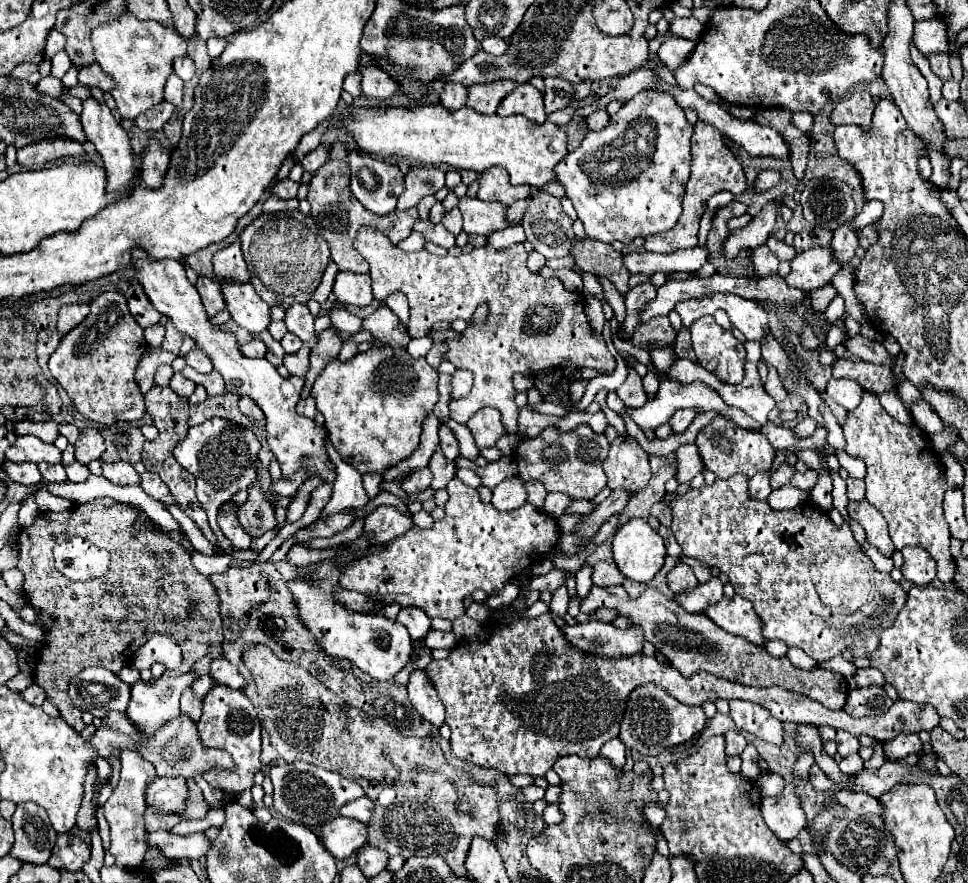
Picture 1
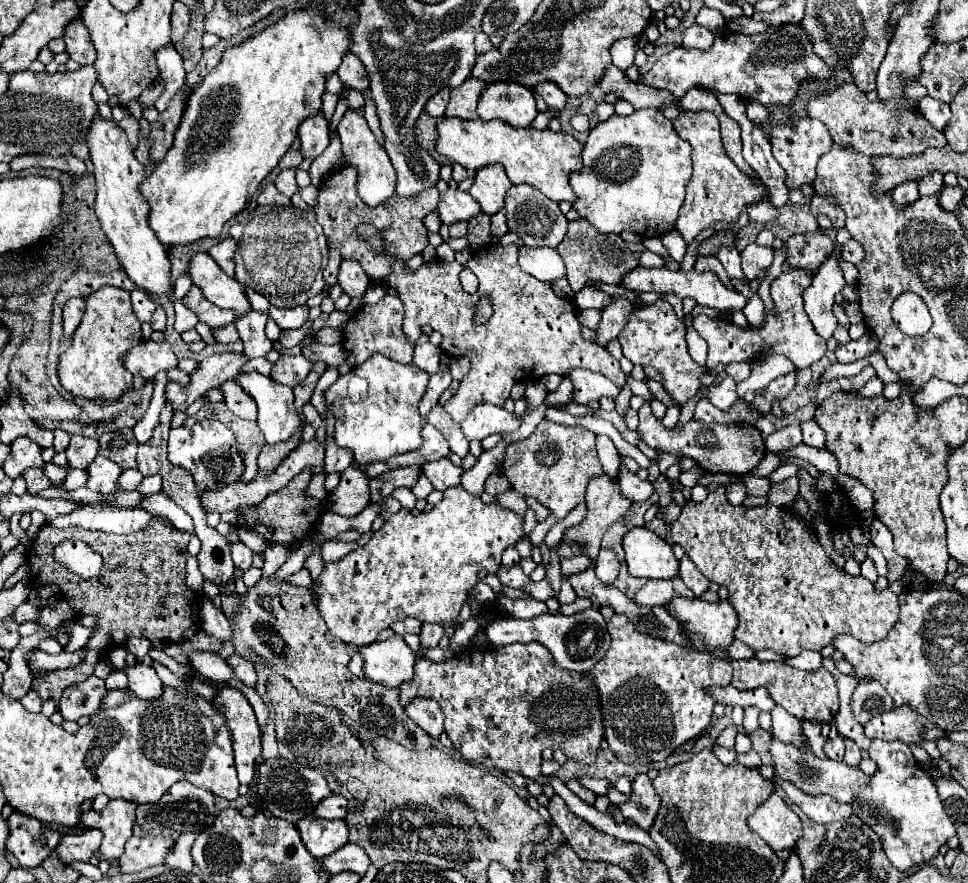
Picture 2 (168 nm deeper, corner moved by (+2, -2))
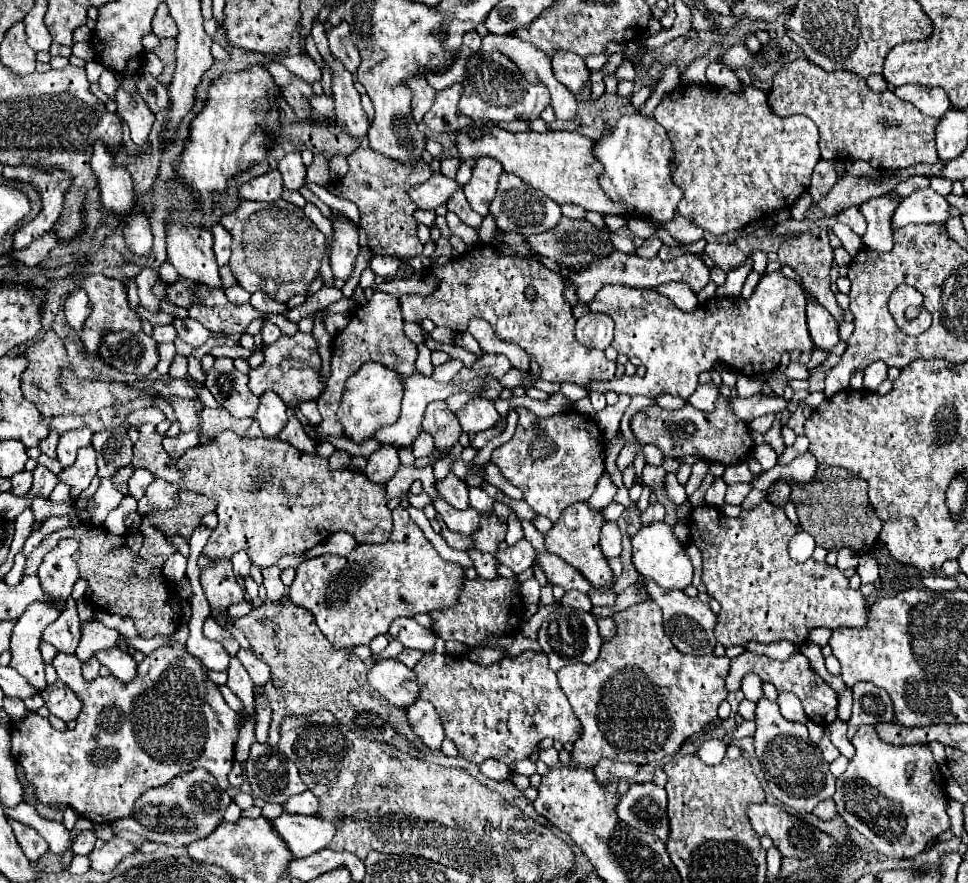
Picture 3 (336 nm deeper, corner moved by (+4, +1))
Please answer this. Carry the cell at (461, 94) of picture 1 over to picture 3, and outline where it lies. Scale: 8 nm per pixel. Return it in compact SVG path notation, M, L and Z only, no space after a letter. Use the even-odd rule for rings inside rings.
M414 77L414 79L408 81L408 85L414 91L414 97L412 97L412 117L414 117L416 123L420 123L424 113L432 107L432 97L436 97L436 89L430 87L424 77Z

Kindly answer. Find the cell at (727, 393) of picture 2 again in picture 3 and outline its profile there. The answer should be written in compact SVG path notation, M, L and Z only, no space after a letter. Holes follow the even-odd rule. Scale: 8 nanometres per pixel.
M706 383L706 385L698 385L698 389L692 393L692 397L688 399L688 403L700 411L710 411L716 403L720 395L720 389L716 383Z

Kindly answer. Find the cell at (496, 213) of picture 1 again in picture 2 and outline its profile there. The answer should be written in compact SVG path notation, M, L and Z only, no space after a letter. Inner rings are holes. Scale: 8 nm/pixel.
M448 188L446 192L442 192L436 210L440 214L440 220L448 226L460 220L470 220L472 216L478 216L482 212L478 208L478 202L468 192L462 192L458 188Z

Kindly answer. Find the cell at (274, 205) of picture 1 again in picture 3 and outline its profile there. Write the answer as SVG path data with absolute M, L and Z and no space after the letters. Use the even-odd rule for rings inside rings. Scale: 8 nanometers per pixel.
M278 169L252 179L250 183L240 187L240 197L248 201L276 201L282 197L282 177Z

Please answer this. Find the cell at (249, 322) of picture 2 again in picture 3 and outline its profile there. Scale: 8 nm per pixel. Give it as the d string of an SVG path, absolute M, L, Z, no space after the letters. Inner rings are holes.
M234 285L230 289L224 289L228 301L234 301L234 305L244 305L244 303L250 303L250 293L246 289L242 289L240 285Z

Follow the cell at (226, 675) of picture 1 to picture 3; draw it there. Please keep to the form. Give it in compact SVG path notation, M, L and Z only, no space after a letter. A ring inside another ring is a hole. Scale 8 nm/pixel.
M240 649L240 651L236 653L236 657L238 657L240 663L246 667L246 671L248 671L248 675L250 675L250 679L254 681L254 685L264 685L264 683L270 681L270 667L268 667L264 661L260 661L256 655L252 655L252 653L246 651L246 649Z

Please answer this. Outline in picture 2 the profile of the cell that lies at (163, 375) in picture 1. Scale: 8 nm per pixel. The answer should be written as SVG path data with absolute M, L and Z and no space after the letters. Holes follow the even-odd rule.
M140 342L122 356L122 364L144 380L154 380L160 370L170 370L178 364L176 354L168 342Z

